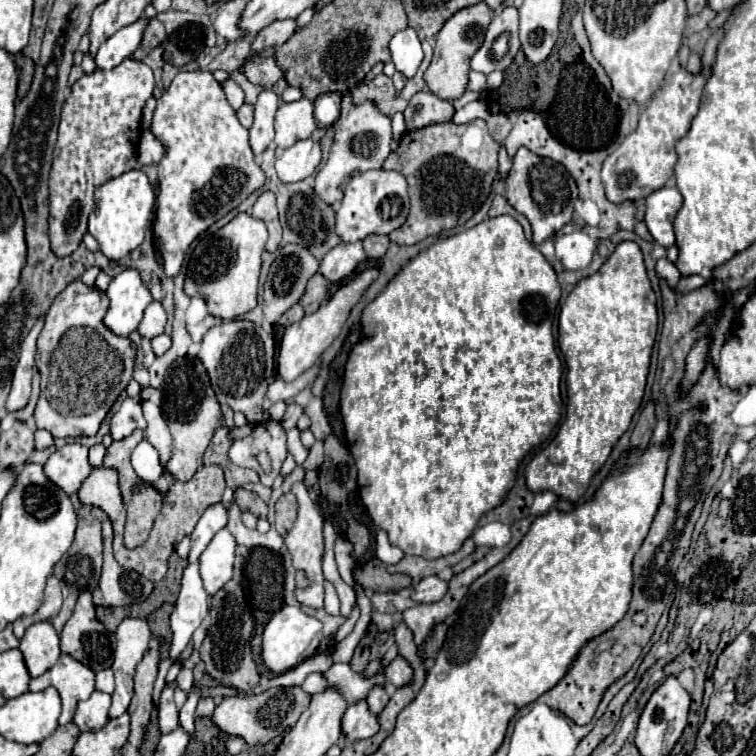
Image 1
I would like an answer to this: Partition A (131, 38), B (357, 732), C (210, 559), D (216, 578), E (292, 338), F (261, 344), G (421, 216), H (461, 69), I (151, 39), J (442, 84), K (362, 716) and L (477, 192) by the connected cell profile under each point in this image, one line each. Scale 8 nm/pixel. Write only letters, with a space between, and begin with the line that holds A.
A
B K
C D
E
F
G L
H J
I

